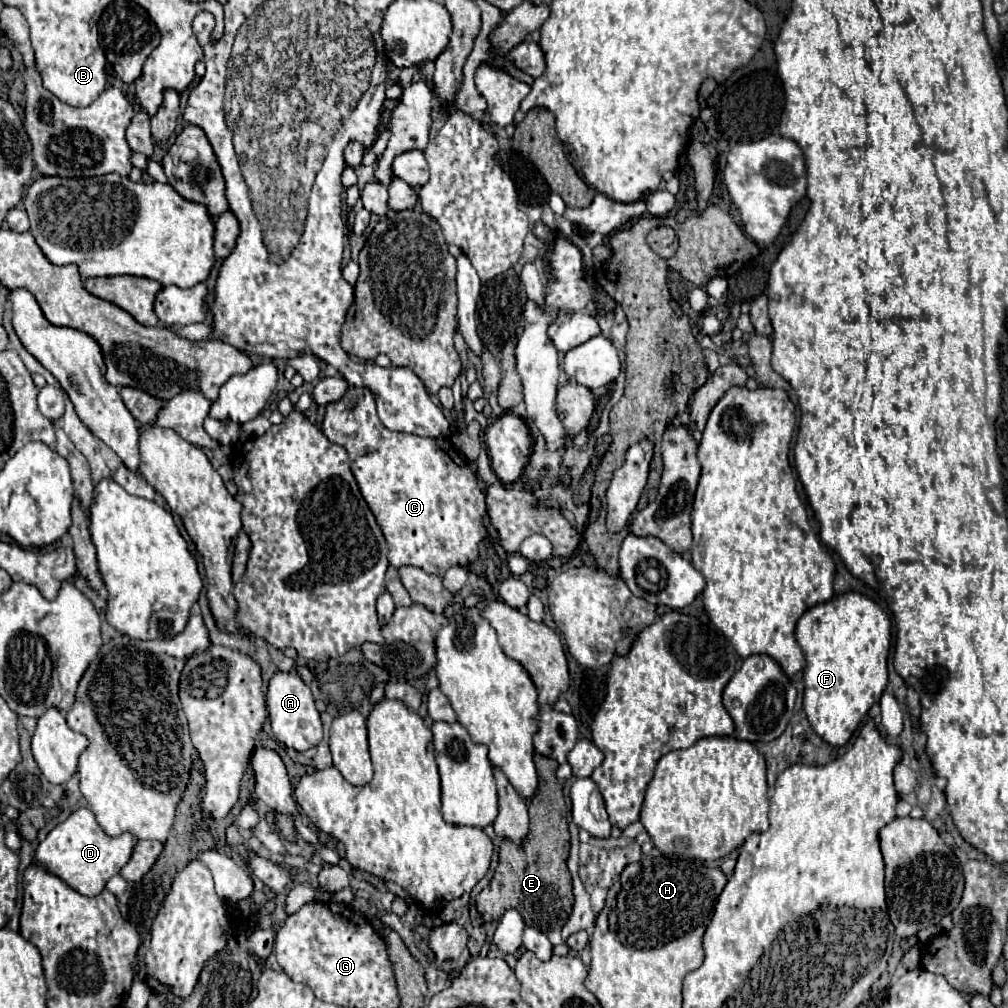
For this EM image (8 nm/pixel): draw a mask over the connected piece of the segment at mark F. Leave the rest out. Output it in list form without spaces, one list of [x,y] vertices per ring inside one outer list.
[[[845,592],[809,608],[797,622],[795,638],[807,660],[803,674],[805,714],[825,742],[843,746],[887,686],[891,620],[869,596]]]

